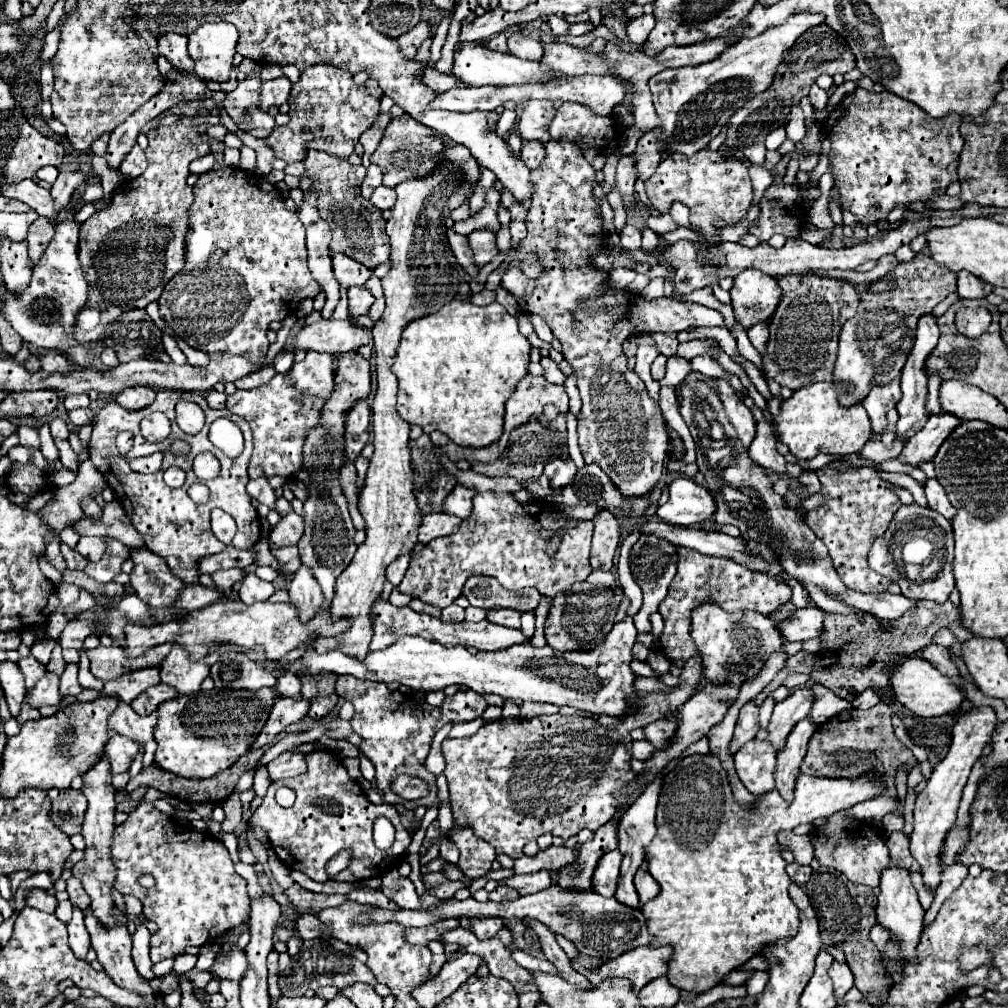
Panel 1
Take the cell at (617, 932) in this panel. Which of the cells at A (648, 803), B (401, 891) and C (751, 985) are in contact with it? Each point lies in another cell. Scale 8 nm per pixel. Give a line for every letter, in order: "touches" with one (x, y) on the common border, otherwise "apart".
A: touches (624, 903)
B: touches (413, 909)
C: apart

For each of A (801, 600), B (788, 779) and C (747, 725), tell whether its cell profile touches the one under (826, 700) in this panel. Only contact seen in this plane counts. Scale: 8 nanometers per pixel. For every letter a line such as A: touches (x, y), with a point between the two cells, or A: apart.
A: apart
B: touches (813, 720)
C: apart

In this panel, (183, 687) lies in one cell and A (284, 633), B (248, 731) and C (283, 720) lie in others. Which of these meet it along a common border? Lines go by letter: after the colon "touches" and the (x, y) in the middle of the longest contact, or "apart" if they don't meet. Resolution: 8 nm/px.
A: touches (189, 652)
B: touches (189, 694)
C: apart

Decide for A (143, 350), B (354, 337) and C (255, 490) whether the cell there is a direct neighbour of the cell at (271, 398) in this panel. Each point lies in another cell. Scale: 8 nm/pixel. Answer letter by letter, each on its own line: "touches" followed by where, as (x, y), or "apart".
A: apart
B: touches (321, 352)
C: touches (259, 478)

